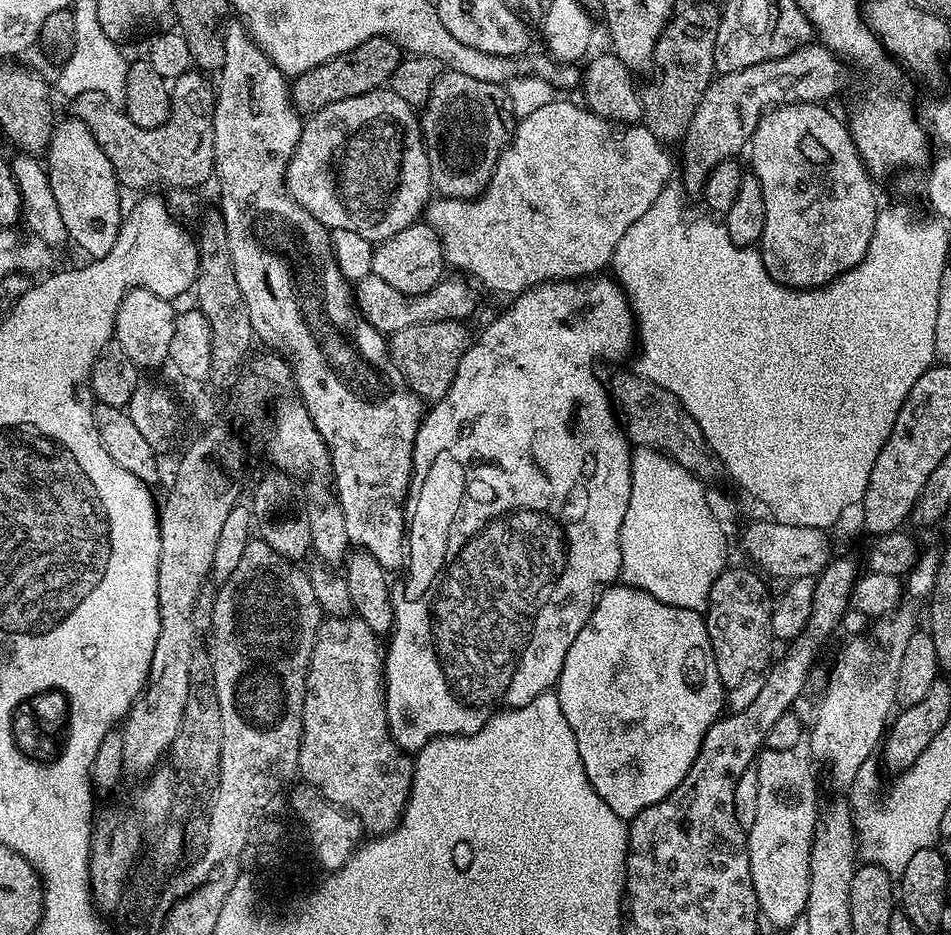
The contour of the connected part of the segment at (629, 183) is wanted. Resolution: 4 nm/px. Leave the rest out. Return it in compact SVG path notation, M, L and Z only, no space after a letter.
M555 98L549 105L539 107L529 117L519 118L517 128L515 125L514 131L511 133L508 147L505 148L504 153L500 155L500 160L496 163L492 180L478 198L470 200L436 198L429 203L426 209L427 223L431 224L432 229L440 235L445 261L451 267L453 264L460 271L457 273L471 278L477 285L485 284L492 292L519 294L536 284L595 276L603 273L611 265L612 255L618 246L618 241L622 239L622 234L626 234L626 230L630 230L630 226L634 226L634 222L638 222L638 218L642 218L642 214L646 214L646 210L650 210L650 206L654 206L654 198L658 198L658 194L662 193L668 180L673 178L672 156L664 149L667 147L661 140L654 134L650 134L648 128L643 126L614 126L612 122L596 116L587 107L580 104L579 106L571 104L568 100Z

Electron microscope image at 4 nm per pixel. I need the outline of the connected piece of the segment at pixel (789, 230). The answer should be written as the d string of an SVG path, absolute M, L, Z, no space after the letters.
M782 104L779 108L773 108L760 117L758 126L754 130L750 141L750 153L752 152L751 175L762 182L762 198L766 202L766 226L762 230L758 241L758 251L764 260L764 266L768 271L768 277L782 284L786 288L823 288L825 284L835 280L843 272L849 272L866 254L870 246L870 238L874 234L874 222L878 205L876 205L876 192L872 189L873 177L864 166L858 150L852 141L852 134L847 123L844 124L824 104Z

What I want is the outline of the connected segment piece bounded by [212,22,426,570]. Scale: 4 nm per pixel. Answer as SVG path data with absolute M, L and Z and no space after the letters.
M240 22L235 23L227 25L226 62L220 67L218 73L220 85L217 83L214 88L216 109L212 115L214 158L216 159L214 180L215 183L220 183L218 211L220 217L226 222L226 238L230 238L230 258L234 266L234 278L238 282L238 290L242 290L242 298L246 302L246 310L250 314L250 326L255 339L259 343L261 340L262 343L269 344L272 347L269 349L275 350L288 361L291 375L294 377L294 384L296 380L296 386L300 390L299 403L303 404L305 410L310 414L318 434L324 440L325 446L328 447L330 473L332 472L333 480L331 483L334 485L338 502L342 506L342 518L346 518L346 534L349 545L374 554L374 558L378 558L378 562L386 569L403 569L406 564L406 501L409 499L408 486L412 482L412 455L414 454L416 435L420 429L420 421L423 420L426 411L426 404L407 384L399 379L391 380L384 373L387 368L390 368L389 361L386 359L390 352L390 344L385 333L378 331L369 320L359 315L354 307L354 288L344 277L342 270L338 270L336 260L332 256L329 229L319 224L285 188L284 171L288 168L290 158L300 141L302 116L297 112L295 104L292 103L290 84L284 73L280 72L276 63L256 45L247 27Z

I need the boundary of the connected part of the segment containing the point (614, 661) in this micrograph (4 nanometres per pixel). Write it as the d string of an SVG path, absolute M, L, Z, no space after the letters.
M617 582L601 591L586 626L578 630L578 638L574 638L574 643L566 654L566 662L562 662L562 674L554 691L560 700L562 714L566 714L566 722L570 722L570 730L574 730L578 754L586 770L586 778L590 778L590 786L594 786L602 802L606 802L606 806L610 806L610 810L614 810L614 814L621 816L625 822L630 822L639 812L646 810L646 806L662 802L662 798L666 798L666 794L670 794L670 790L674 790L674 786L678 786L678 782L686 778L690 766L698 758L698 750L702 746L706 730L710 730L715 720L720 719L726 704L726 689L718 678L718 666L714 662L714 650L710 646L704 616L694 610L658 602L658 598L623 582Z

